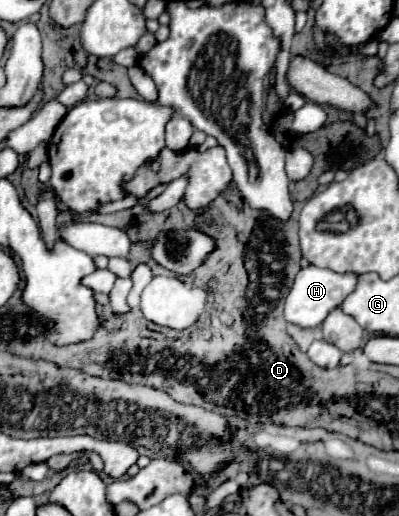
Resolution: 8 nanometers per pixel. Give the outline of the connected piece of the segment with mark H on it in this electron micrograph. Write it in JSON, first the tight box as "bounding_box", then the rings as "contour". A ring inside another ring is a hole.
{"bounding_box":[284,265,358,327],"contour":[[[316,265],[302,267],[286,297],[286,309],[284,309],[286,321],[300,327],[318,327],[326,319],[330,309],[342,305],[346,295],[354,291],[356,283],[358,283],[356,273],[334,273],[332,269],[320,269]]]}

